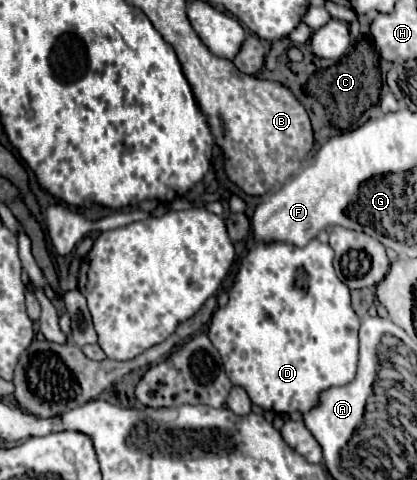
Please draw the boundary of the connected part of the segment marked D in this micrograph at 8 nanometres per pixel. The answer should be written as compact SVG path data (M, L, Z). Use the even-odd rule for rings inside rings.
M312 238L304 248L298 248L294 244L288 242L258 242L254 250L250 250L238 270L238 276L234 278L234 284L228 292L230 300L224 308L218 308L210 320L210 328L208 328L208 336L210 342L214 344L214 348L220 352L222 362L224 362L224 370L228 374L228 378L232 380L232 384L246 388L250 400L254 404L258 404L264 410L276 412L276 414L292 414L296 410L300 412L310 412L312 408L320 406L320 396L324 390L332 388L332 386L346 386L354 380L356 376L356 364L358 364L359 356L359 339L358 331L360 328L360 318L356 316L356 312L352 310L350 304L350 290L346 284L342 284L342 280L338 280L334 268L332 268L332 260L334 260L334 250L328 244L322 244L318 238Z

